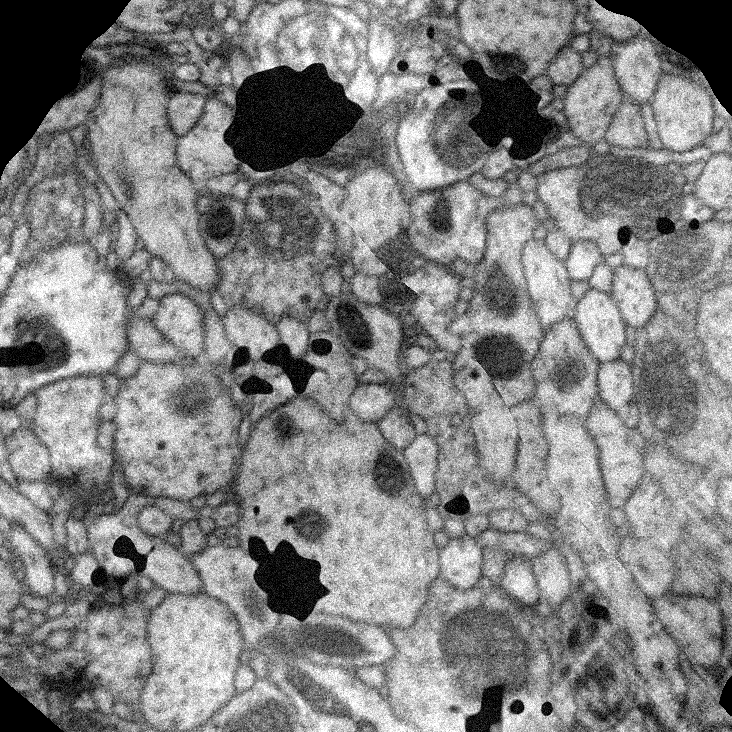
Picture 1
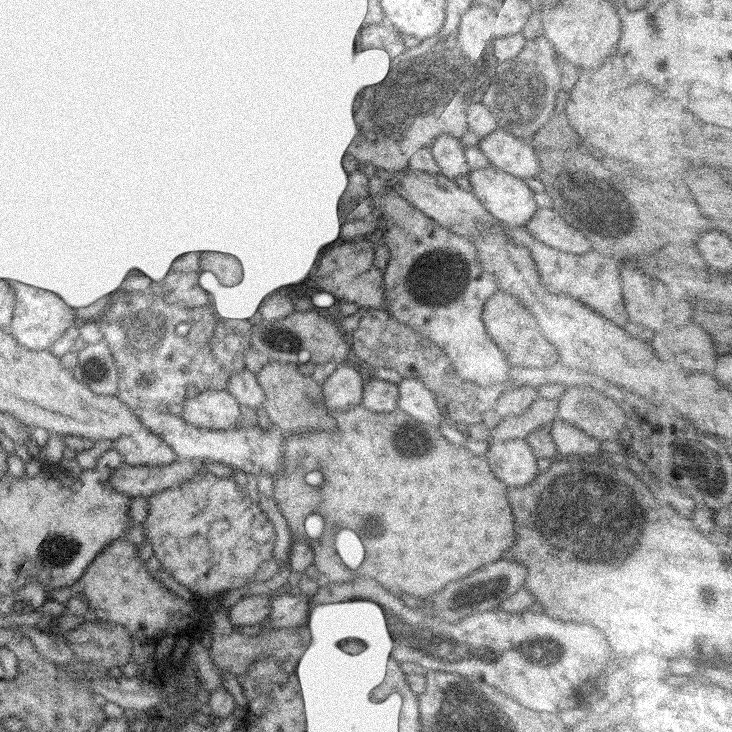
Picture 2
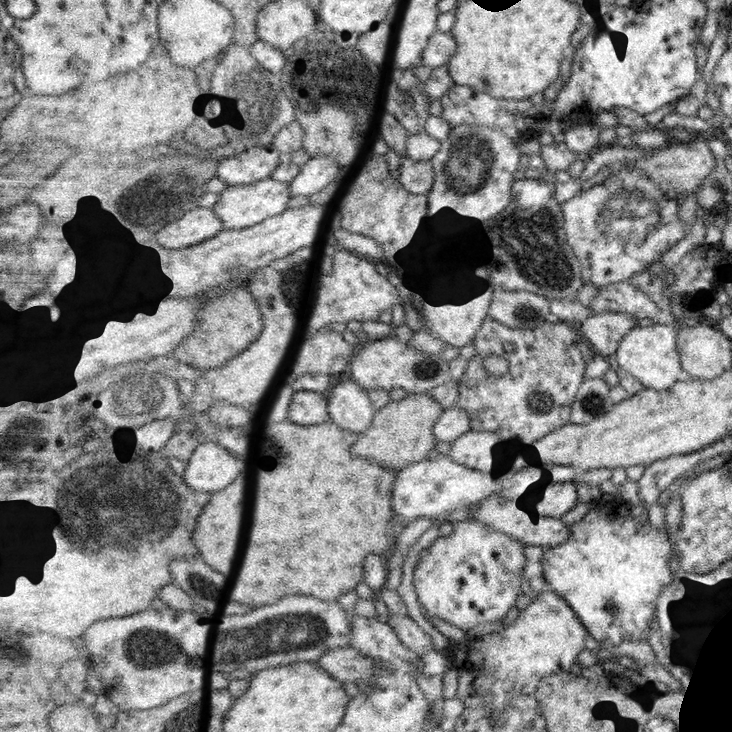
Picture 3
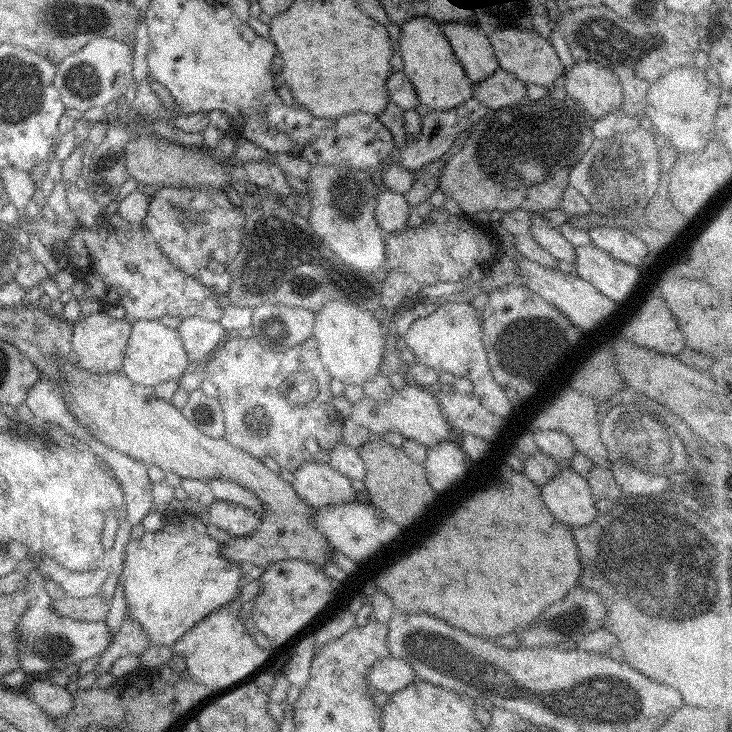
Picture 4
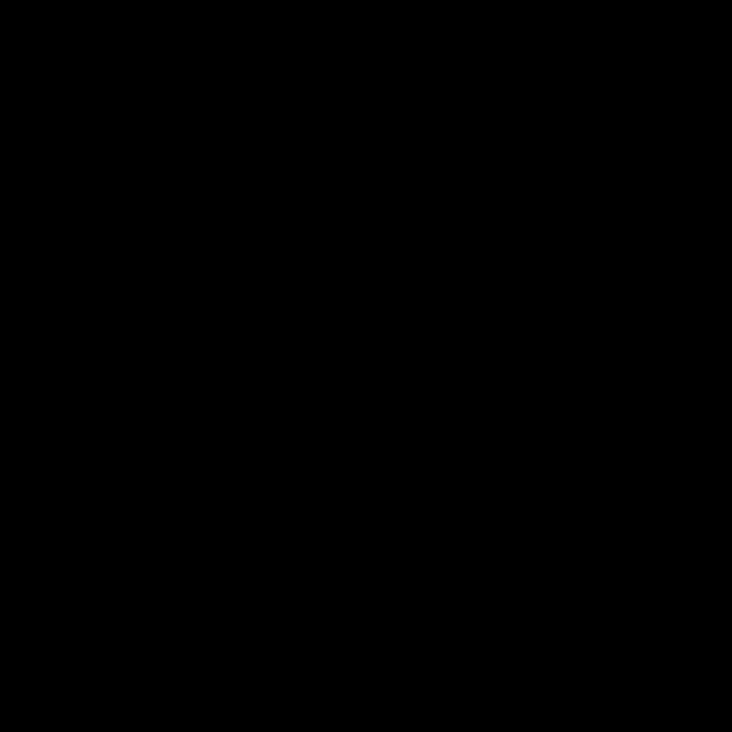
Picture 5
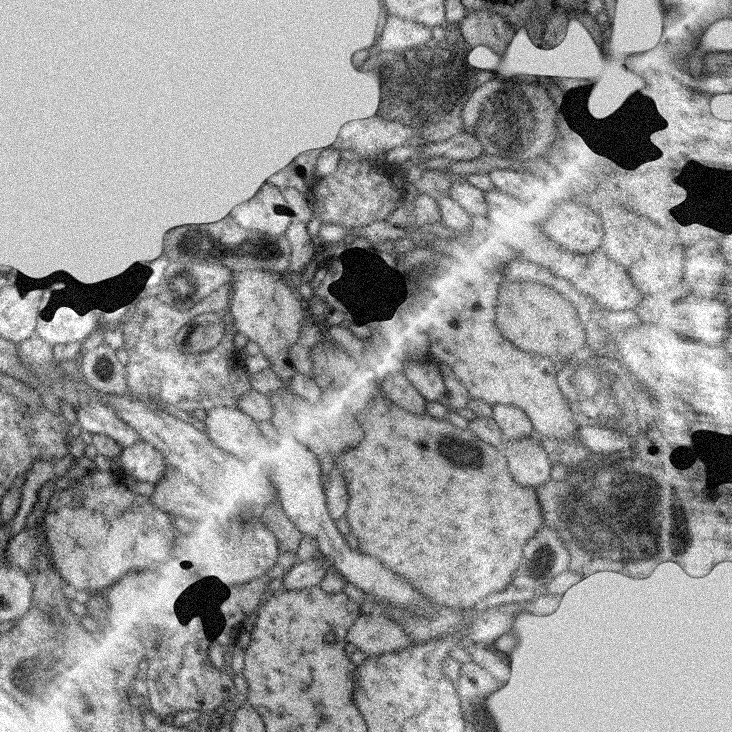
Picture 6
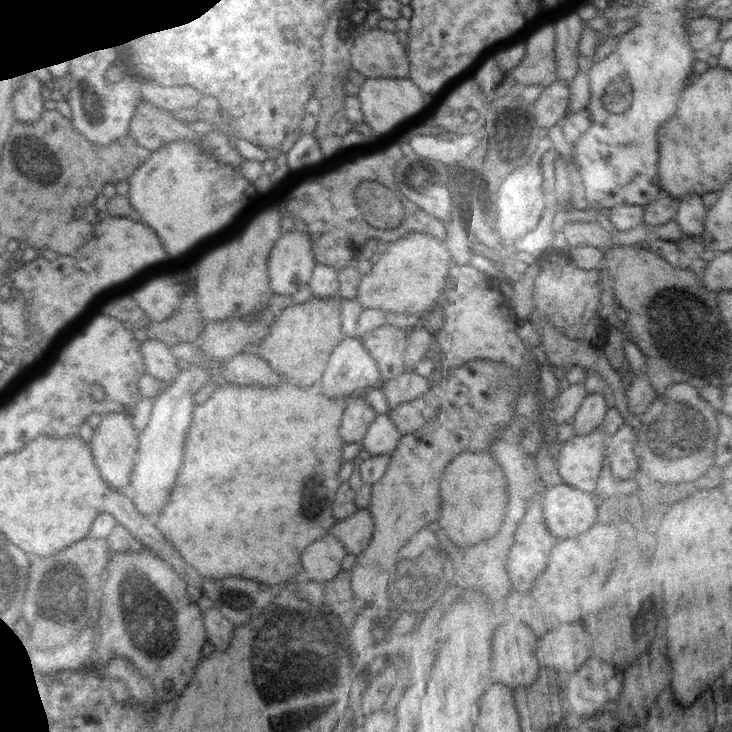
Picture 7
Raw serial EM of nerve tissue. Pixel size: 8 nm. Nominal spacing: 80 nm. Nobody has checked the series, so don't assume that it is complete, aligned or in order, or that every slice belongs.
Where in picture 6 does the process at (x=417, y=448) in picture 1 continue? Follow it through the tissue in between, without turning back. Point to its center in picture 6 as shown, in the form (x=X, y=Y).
(x=425, y=377)

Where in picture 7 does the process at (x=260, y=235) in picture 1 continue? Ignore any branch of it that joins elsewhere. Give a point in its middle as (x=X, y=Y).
(x=324, y=201)

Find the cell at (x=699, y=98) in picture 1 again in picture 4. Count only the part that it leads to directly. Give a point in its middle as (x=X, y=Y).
(x=528, y=57)

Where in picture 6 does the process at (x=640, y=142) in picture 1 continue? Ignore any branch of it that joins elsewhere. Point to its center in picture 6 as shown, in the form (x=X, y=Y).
(x=399, y=34)

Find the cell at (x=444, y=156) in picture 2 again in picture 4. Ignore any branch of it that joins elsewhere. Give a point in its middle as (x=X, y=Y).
(x=543, y=232)

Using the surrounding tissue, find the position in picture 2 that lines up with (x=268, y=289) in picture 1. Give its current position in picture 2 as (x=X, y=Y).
(x=168, y=388)

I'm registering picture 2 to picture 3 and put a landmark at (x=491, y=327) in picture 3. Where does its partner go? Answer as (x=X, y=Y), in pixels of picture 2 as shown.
(x=205, y=313)

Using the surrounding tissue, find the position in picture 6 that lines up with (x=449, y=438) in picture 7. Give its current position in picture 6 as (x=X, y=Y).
(x=481, y=329)

